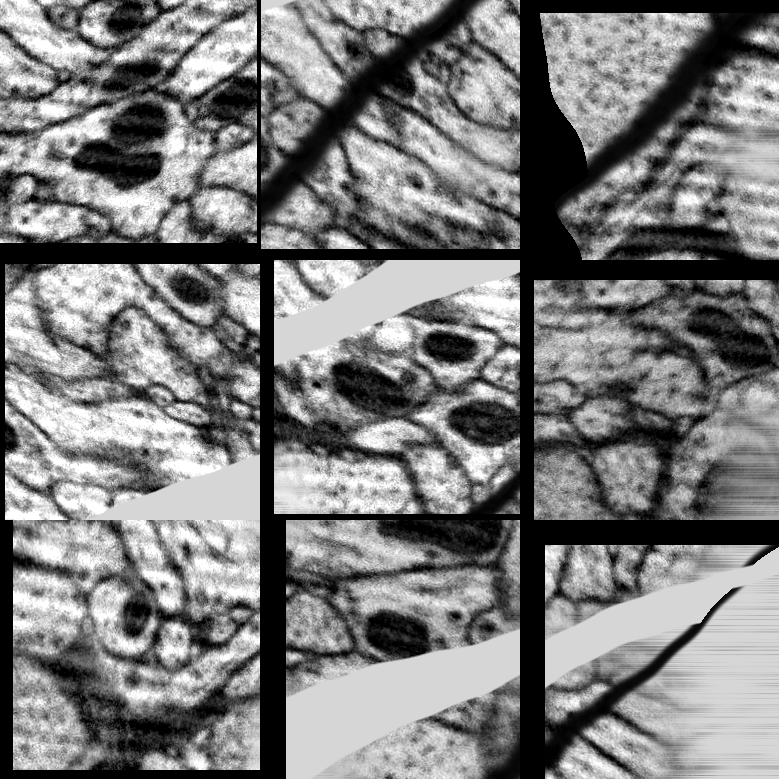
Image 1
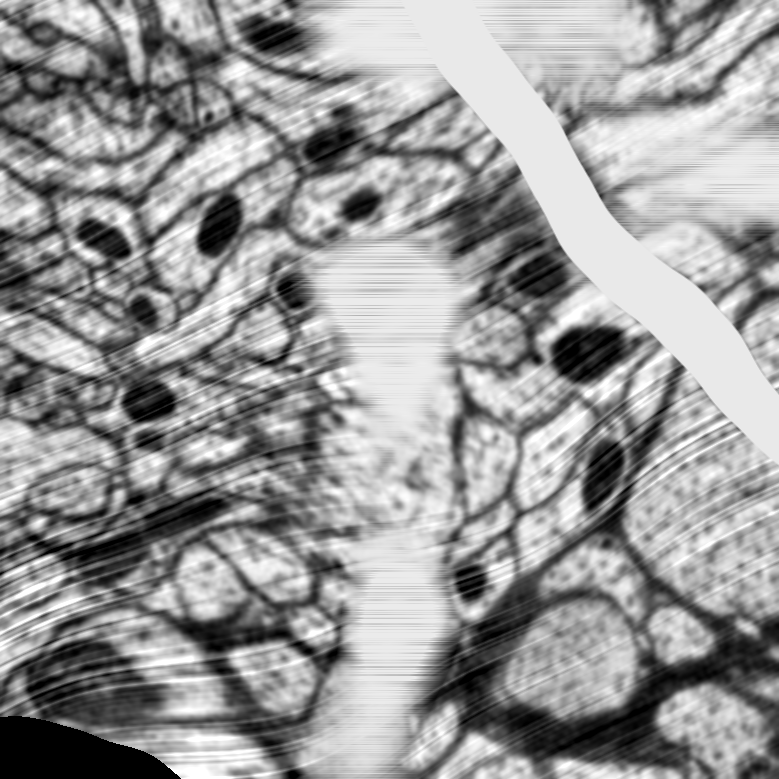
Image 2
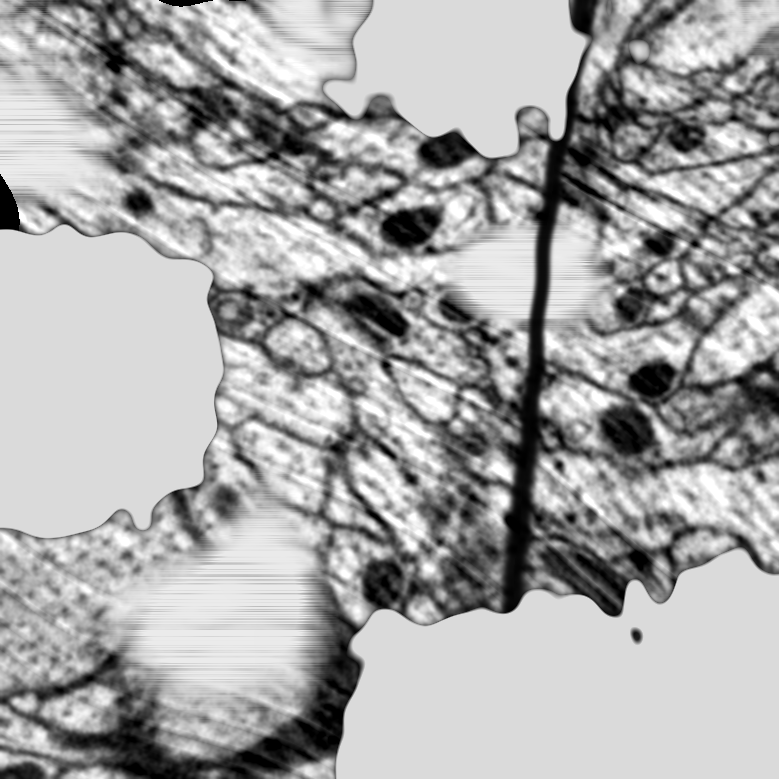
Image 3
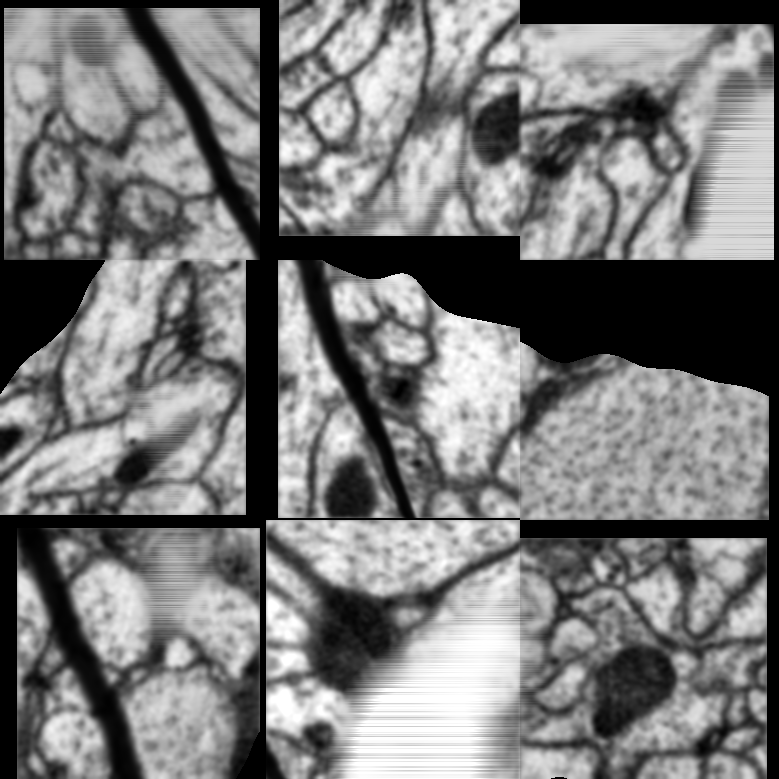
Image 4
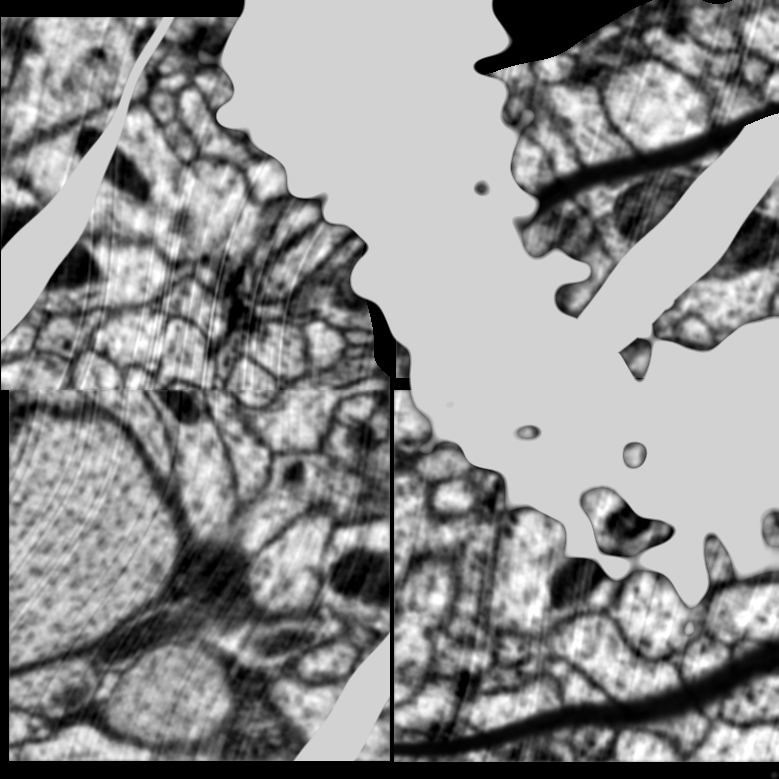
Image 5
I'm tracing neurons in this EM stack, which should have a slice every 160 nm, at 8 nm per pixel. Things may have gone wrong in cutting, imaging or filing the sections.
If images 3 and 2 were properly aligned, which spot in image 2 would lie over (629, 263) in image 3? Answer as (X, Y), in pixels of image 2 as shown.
(133, 266)

